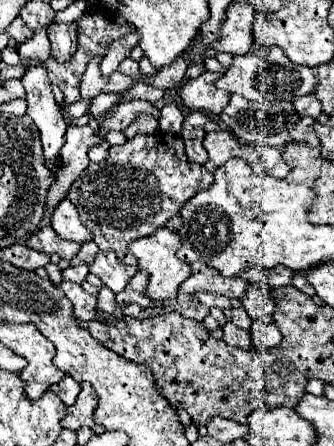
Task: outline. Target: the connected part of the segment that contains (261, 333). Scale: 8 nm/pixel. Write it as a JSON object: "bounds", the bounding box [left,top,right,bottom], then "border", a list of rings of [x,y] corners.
{"bounds":[251,324,281,352],"border":[[[267,324],[265,328],[261,328],[257,332],[251,332],[251,338],[253,338],[253,348],[259,350],[259,352],[271,350],[277,344],[281,344],[281,334],[279,334],[275,324]]]}

